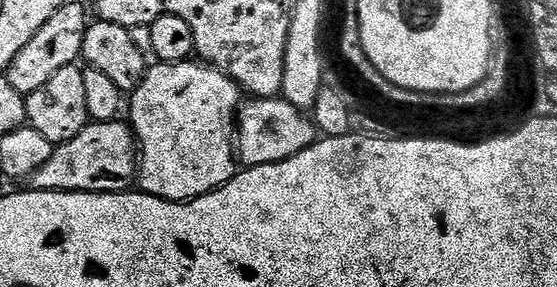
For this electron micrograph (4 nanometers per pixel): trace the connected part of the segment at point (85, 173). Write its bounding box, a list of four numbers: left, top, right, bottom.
[30,120,138,194]

